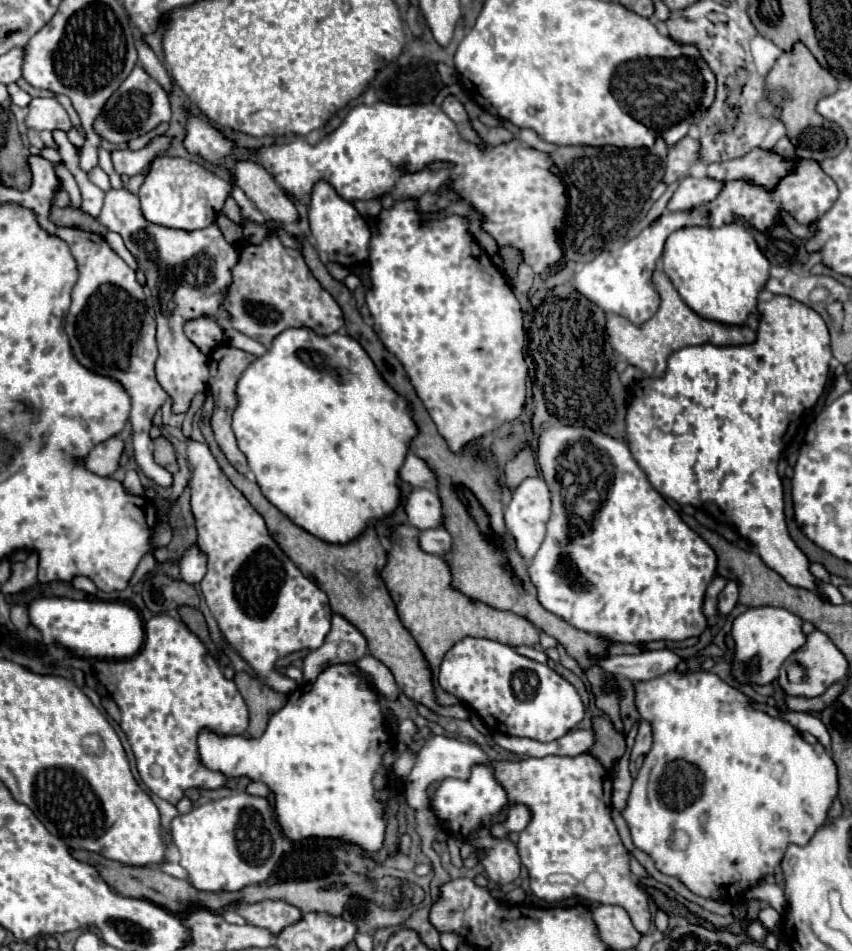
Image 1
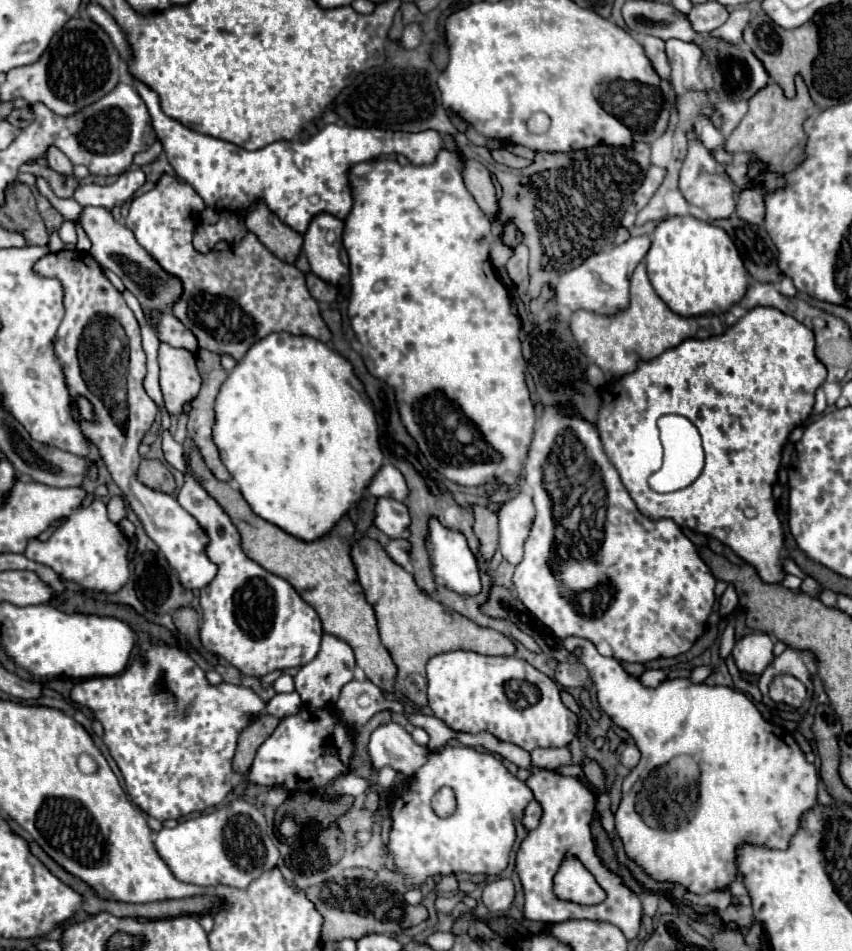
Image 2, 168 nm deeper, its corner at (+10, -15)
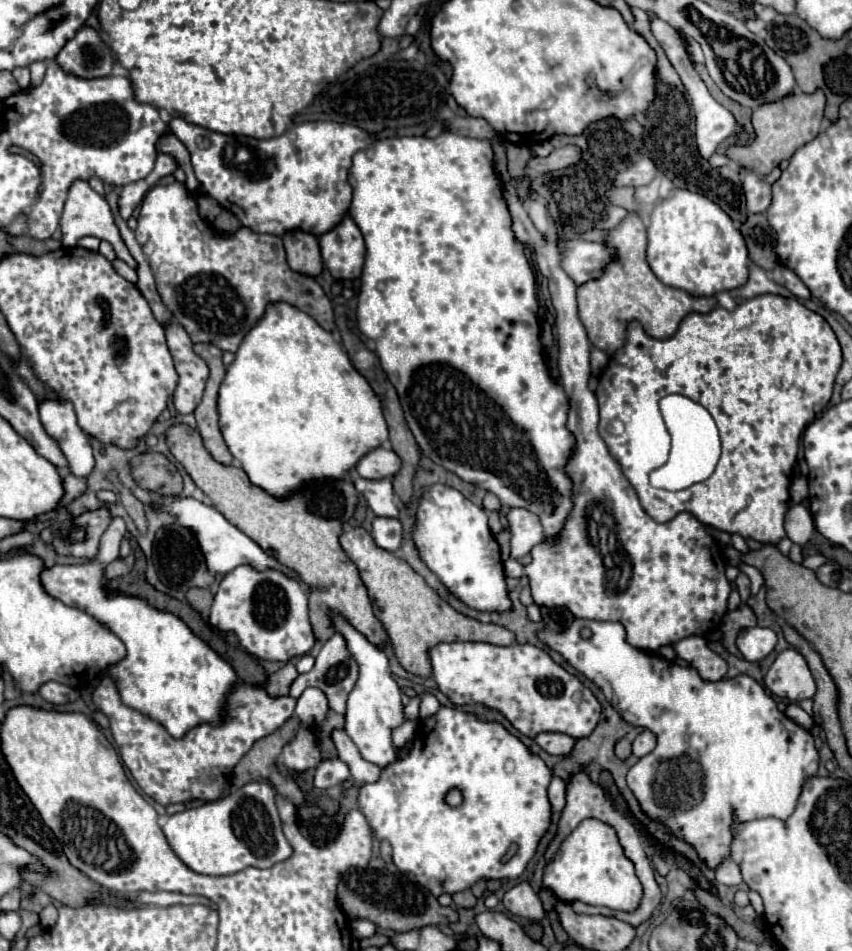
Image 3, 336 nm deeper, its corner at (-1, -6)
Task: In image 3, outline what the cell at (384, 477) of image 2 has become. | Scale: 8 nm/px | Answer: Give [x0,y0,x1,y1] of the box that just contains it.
[353,446,401,478]

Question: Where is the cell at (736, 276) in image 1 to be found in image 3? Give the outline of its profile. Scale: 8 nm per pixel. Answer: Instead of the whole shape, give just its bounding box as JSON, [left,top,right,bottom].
[647,190,747,296]

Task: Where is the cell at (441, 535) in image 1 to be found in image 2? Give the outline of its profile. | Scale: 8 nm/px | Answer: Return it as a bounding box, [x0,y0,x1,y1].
[386,539,412,567]

